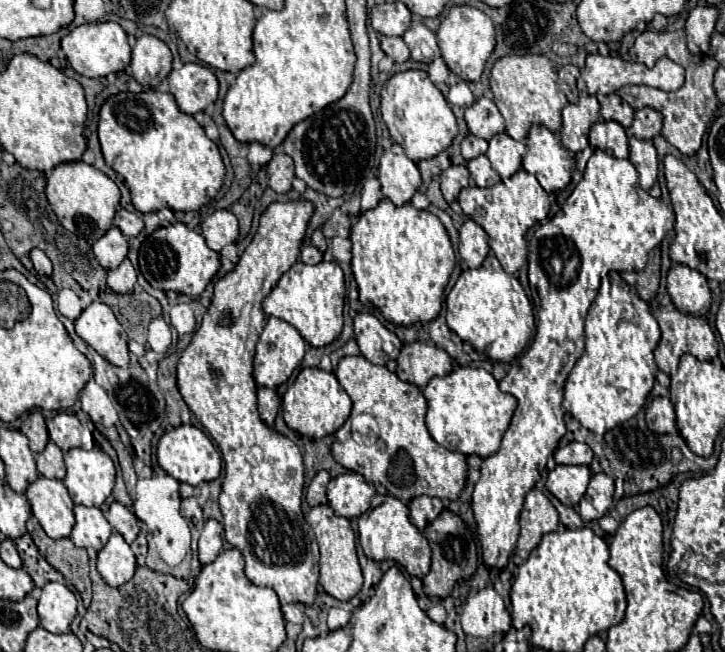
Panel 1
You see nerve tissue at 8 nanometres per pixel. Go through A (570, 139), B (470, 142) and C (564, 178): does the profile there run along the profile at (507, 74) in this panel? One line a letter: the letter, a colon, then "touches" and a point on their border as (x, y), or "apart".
A: touches (561, 117)
B: apart
C: touches (543, 126)

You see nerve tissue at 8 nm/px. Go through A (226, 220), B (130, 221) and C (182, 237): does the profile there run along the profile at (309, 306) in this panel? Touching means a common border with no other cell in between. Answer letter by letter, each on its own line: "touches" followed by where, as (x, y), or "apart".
A: apart
B: apart
C: apart

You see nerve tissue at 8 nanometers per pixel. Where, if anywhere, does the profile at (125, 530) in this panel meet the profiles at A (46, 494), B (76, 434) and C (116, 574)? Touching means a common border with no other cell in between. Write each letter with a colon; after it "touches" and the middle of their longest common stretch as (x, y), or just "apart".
A: apart
B: apart
C: touches (121, 536)

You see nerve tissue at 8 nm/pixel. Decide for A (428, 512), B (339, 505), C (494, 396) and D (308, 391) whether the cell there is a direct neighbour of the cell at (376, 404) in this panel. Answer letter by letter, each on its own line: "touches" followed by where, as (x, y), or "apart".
A: touches (427, 496)
B: touches (365, 480)
C: touches (425, 422)
D: touches (344, 389)

